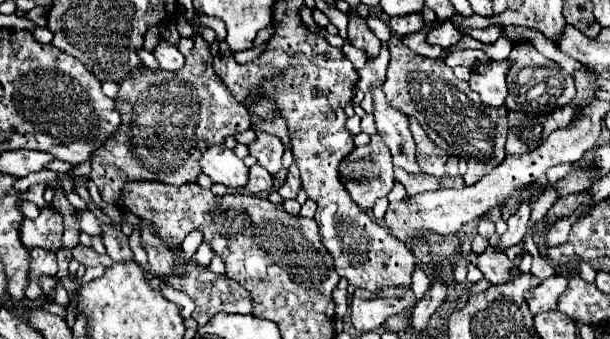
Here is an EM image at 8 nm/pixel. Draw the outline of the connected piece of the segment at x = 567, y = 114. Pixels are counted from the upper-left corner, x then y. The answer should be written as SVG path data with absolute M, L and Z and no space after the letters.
M571 104L547 116L525 116L519 112L509 112L509 136L505 144L507 154L525 154L535 150L551 132L567 128L573 114L575 110Z

